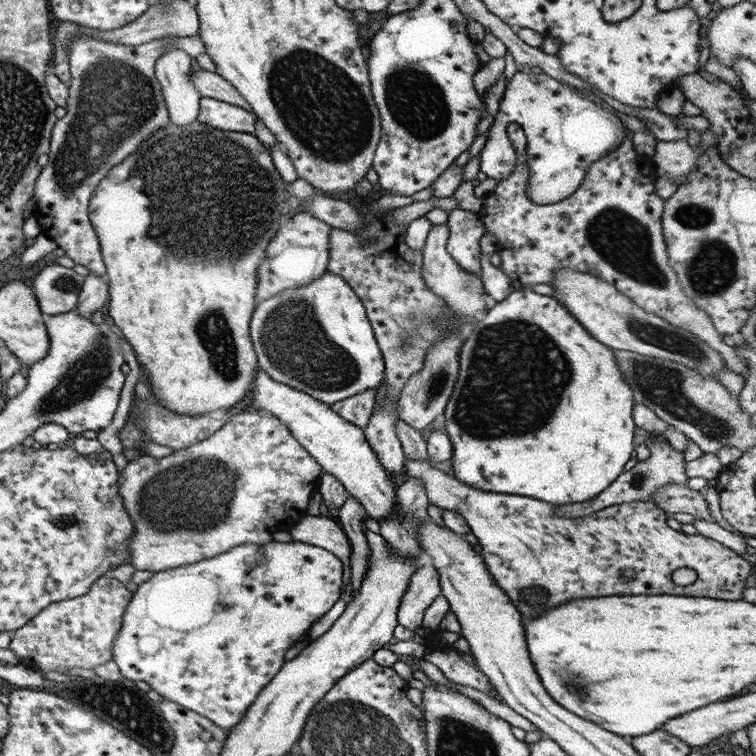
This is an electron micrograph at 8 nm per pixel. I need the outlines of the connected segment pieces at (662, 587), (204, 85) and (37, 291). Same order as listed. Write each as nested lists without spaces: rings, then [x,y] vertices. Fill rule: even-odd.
[[[405,459],[404,465],[409,478],[422,481],[429,503],[441,510],[455,511],[465,519],[469,531],[481,547],[480,555],[489,576],[509,597],[522,618],[535,617],[569,599],[607,595],[673,595],[741,600],[745,580],[751,574],[751,563],[729,547],[699,533],[689,535],[671,529],[665,523],[667,514],[649,500],[614,504],[585,516],[559,518],[557,514],[553,514],[557,506],[537,498],[476,490],[453,477],[447,477],[421,460]],[[681,567],[691,568],[697,573],[691,586],[673,584],[671,572]],[[624,568],[631,568],[633,571],[634,575],[630,580],[623,579],[621,570]]]
[[[194,67],[189,79],[193,81],[193,85],[195,85],[195,89],[199,91],[201,97],[213,98],[233,106],[239,106],[239,108],[253,114],[253,109],[251,109],[249,103],[239,96],[239,93],[229,85],[229,81],[221,78],[219,74]]]
[[[55,264],[42,268],[33,282],[31,290],[37,300],[37,306],[43,316],[66,313],[77,305],[77,296],[81,290],[84,276]]]

